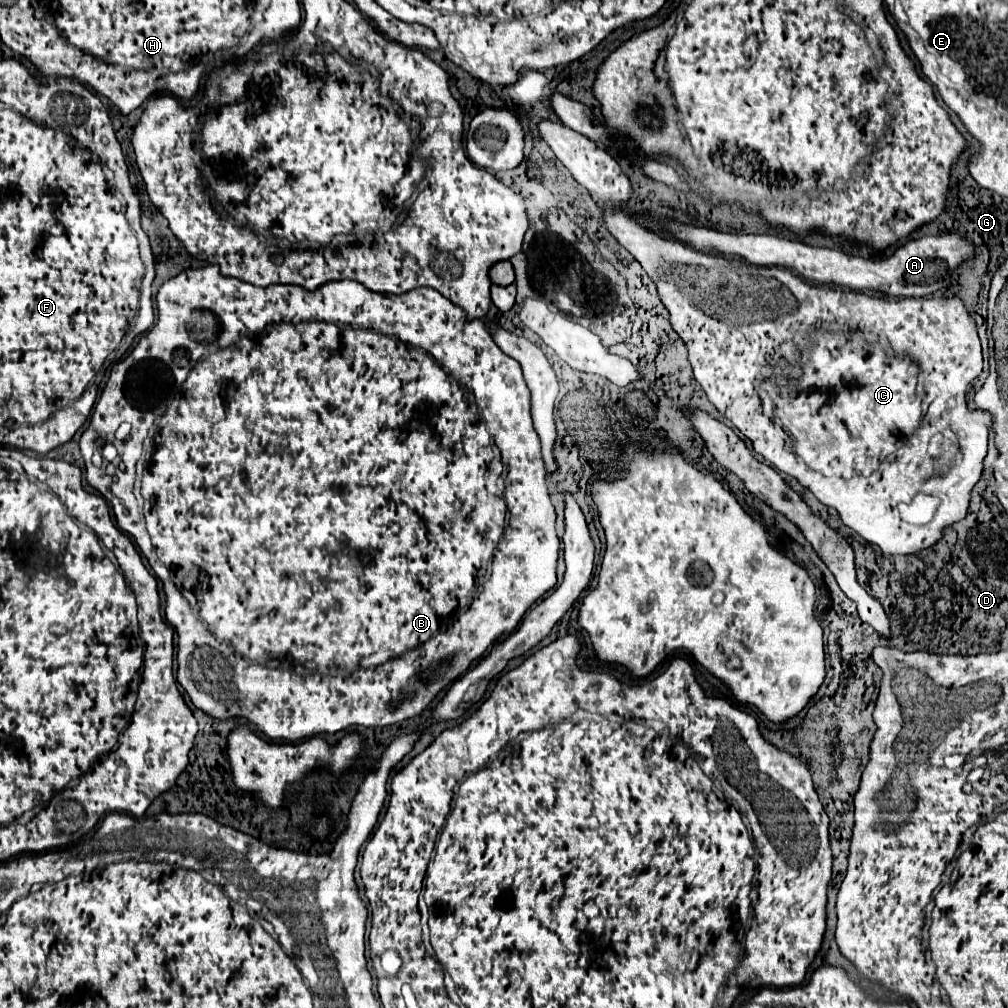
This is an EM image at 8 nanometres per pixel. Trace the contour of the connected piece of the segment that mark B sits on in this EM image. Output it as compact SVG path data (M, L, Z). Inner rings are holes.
M218 265L186 269L168 279L156 293L156 305L158 321L140 337L142 353L138 353L138 365L130 365L130 361L126 361L126 365L122 365L122 361L114 365L104 393L92 409L88 429L82 433L80 453L86 463L86 481L100 493L100 471L96 471L92 463L96 441L110 441L120 451L112 477L108 477L106 467L102 467L104 499L114 511L116 525L136 539L142 555L164 585L164 615L178 631L176 679L196 709L214 719L246 719L266 737L286 741L306 739L314 733L338 733L350 727L388 727L400 723L420 715L434 697L466 673L486 649L502 639L502 635L510 635L524 613L556 585L560 541L554 527L556 513L550 509L544 479L546 469L540 453L540 439L530 417L530 389L518 361L498 349L484 321L468 321L458 305L450 305L446 297L430 287L412 289L410 293L402 293L402 297L366 291L356 281L326 283L316 291L298 289L296 285L258 289L234 277L224 277ZM148 409L160 417L154 433L154 453L142 477L142 497L148 519L148 525L144 525L144 515L138 509L132 485L142 443L156 419L146 419L146 413L150 413ZM120 423L128 423L128 429L120 431ZM492 445L498 445L500 459L494 457ZM504 465L508 467L506 479L502 475ZM508 505L506 539L502 539Z

